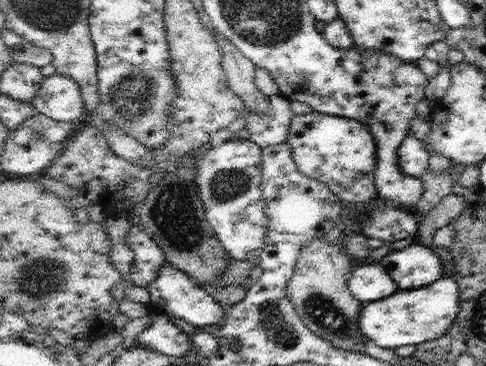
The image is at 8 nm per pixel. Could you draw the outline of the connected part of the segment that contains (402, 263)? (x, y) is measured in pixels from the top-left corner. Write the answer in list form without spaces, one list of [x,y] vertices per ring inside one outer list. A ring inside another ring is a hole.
[[[418,241],[380,262],[400,282],[400,288],[419,289],[445,278],[445,264],[430,247]]]

